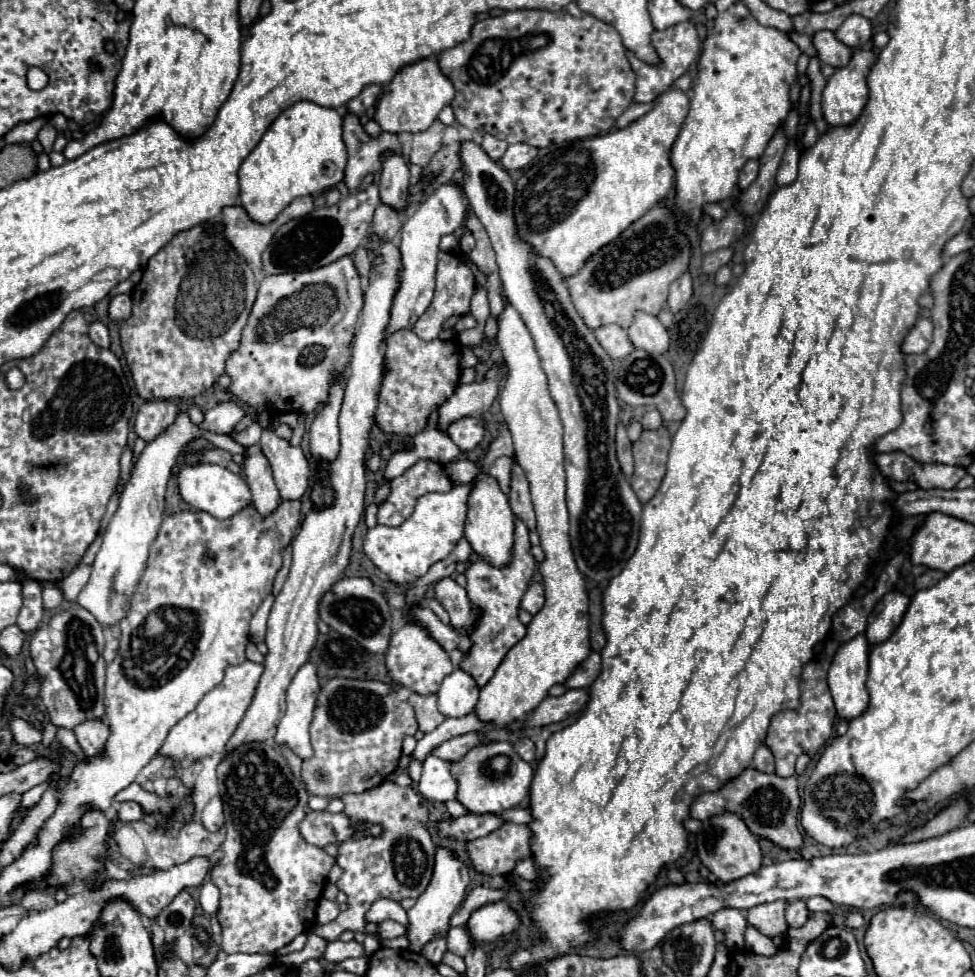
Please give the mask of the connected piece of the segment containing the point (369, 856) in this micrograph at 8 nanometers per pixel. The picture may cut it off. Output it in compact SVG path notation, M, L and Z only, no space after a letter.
M384 781L370 791L344 795L342 801L346 805L344 813L348 817L380 823L384 827L384 835L374 839L356 833L352 841L338 845L340 853L336 857L336 863L344 869L344 875L336 881L336 887L348 895L348 909L342 911L334 921L314 927L314 931L328 941L336 941L338 935L346 929L364 931L364 915L380 897L396 901L402 901L406 897L420 897L432 879L436 855L436 847L424 825L428 819L428 809L422 807L422 799L412 787L398 787L392 781Z

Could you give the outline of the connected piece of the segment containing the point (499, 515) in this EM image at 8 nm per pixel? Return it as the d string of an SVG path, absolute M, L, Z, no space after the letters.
M480 471L474 481L472 481L472 491L468 499L468 519L466 519L466 529L464 537L470 541L472 549L484 557L488 563L494 567L504 567L510 561L512 553L512 539L514 535L514 513L510 511L510 503L506 493L500 489L498 481L488 475L486 471Z

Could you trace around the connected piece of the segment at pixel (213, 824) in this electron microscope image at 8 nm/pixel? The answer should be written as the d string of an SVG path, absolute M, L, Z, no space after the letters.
M214 797L202 811L202 825L208 831L218 831L224 827L224 813L222 813L222 801L220 797Z

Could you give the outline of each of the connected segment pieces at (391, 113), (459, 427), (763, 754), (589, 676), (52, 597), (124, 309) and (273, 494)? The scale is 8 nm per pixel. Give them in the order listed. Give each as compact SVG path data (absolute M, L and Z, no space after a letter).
M434 57L416 61L412 65L406 65L386 87L382 97L378 99L374 121L382 127L382 131L388 133L416 133L424 131L432 125L432 121L438 117L444 105L448 105L454 99L454 87L450 79L440 71L438 61Z
M462 417L462 419L454 421L454 423L450 423L446 433L450 435L450 439L462 451L472 451L482 441L484 427L482 427L480 419L476 419L476 417Z
M760 745L754 755L754 769L764 773L774 773L774 755L766 745Z
M596 651L590 653L590 657L576 669L576 673L566 681L566 687L570 689L584 689L594 683L594 679L600 675L600 655Z
M46 587L44 589L44 607L46 609L56 609L62 601L62 591L56 587Z
M116 295L110 299L110 319L112 321L124 321L130 317L132 311L132 299L130 295Z
M258 445L246 447L244 453L244 475L246 483L252 491L252 503L262 513L272 513L280 503L280 493L276 489L276 483L272 479L270 463L266 463L266 457L262 455L262 449Z

